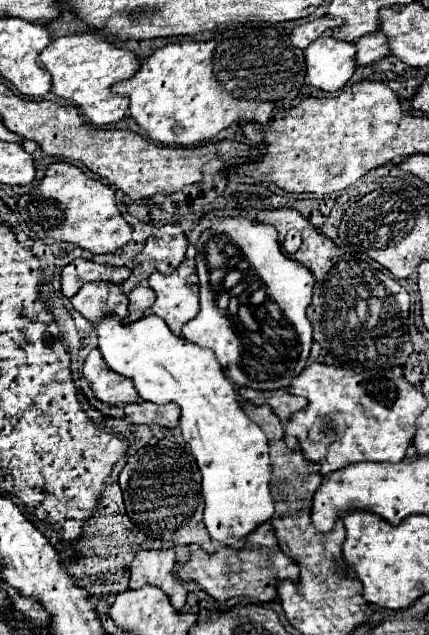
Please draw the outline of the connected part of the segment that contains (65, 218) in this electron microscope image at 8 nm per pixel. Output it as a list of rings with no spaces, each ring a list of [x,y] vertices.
[[[54,162],[46,168],[46,174],[42,182],[28,190],[24,196],[18,200],[18,214],[26,222],[26,226],[38,234],[40,238],[52,238],[52,240],[62,240],[62,242],[72,242],[84,250],[90,250],[92,254],[108,254],[132,240],[132,228],[126,224],[122,214],[116,208],[116,198],[114,190],[100,180],[88,178],[78,166],[68,164],[68,162]]]

